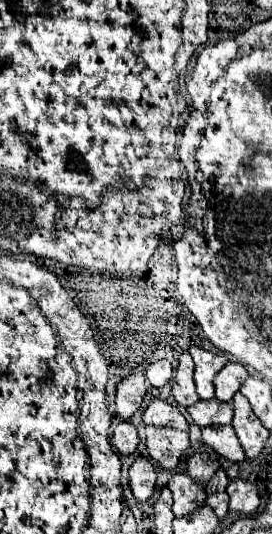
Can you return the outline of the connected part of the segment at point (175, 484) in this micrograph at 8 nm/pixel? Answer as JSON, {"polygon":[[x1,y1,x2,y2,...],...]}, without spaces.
{"polygon":[[186,473,172,475,172,479,168,483,168,489,174,495,172,511,174,511,176,517,184,517,184,515,194,513,206,499,204,487,198,485,196,481,192,481]]}

